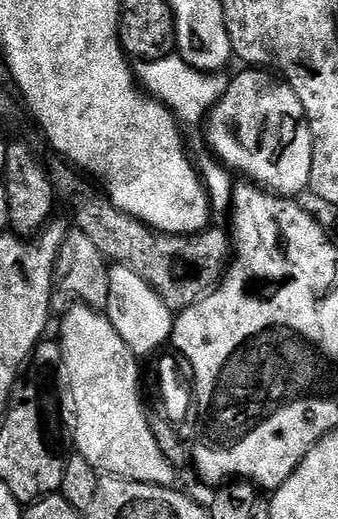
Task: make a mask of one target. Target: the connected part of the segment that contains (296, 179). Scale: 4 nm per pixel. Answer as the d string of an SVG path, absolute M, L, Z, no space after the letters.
M241 69L208 116L205 139L216 158L238 176L286 197L300 196L311 177L313 138L303 101L288 83L265 69Z

